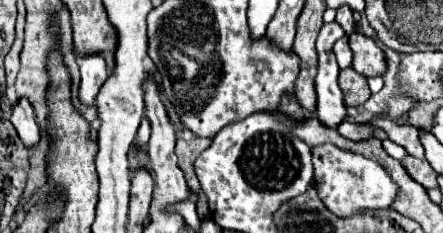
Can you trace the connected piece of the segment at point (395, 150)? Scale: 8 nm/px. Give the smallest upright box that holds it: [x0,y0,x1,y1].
[383,139,407,161]

